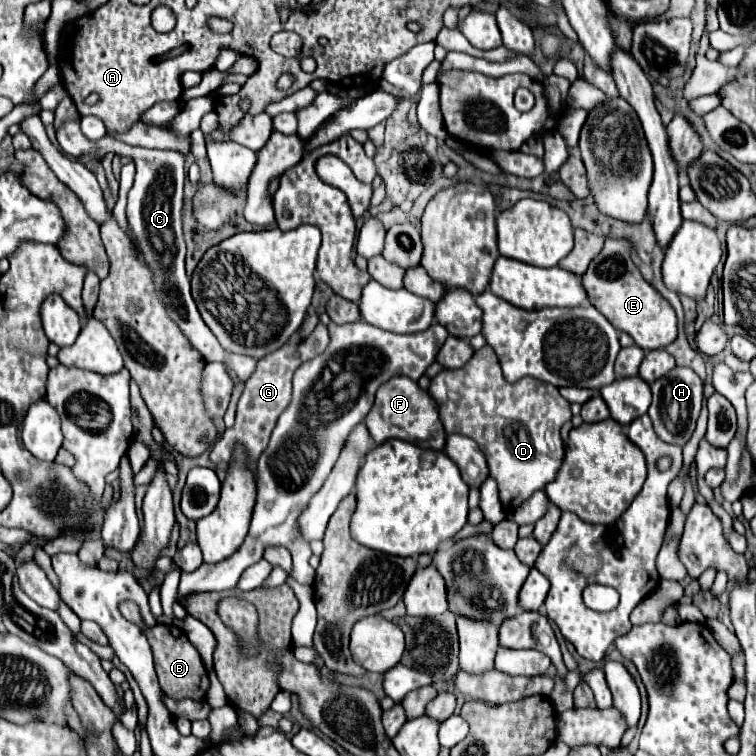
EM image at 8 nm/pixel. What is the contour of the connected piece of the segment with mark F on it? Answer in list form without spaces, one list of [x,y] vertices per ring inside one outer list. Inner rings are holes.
[[[396,377],[388,383],[382,383],[382,387],[376,393],[376,401],[372,411],[364,419],[372,439],[380,445],[388,439],[402,439],[408,443],[416,443],[416,447],[424,449],[444,449],[446,433],[438,417],[438,407],[432,401],[432,397],[418,387],[416,381],[408,377]]]

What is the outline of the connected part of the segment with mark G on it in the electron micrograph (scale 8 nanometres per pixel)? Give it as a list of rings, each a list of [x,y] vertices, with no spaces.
[[[318,323],[316,331],[312,331],[312,335],[306,337],[304,341],[300,341],[300,343],[286,343],[284,347],[280,347],[280,351],[268,353],[266,357],[262,357],[256,363],[256,371],[246,381],[246,389],[244,389],[244,393],[242,393],[242,397],[238,401],[238,411],[236,411],[236,423],[234,423],[234,427],[226,429],[220,435],[220,439],[212,445],[210,453],[208,453],[208,459],[212,463],[218,463],[218,461],[228,463],[234,443],[242,443],[248,449],[248,457],[250,457],[250,463],[252,463],[250,467],[256,469],[256,461],[258,461],[260,453],[268,445],[268,439],[270,439],[272,427],[276,425],[278,415],[290,403],[290,397],[292,397],[292,375],[294,375],[294,371],[304,361],[320,355],[328,347],[328,341],[330,341],[330,337],[328,337],[326,325]]]

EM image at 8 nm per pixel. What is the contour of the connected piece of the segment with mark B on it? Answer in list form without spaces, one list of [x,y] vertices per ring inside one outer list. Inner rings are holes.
[[[132,601],[120,603],[120,613],[122,613],[130,623],[136,623],[136,625],[144,631],[144,635],[148,637],[148,643],[150,643],[152,653],[154,653],[154,665],[156,665],[160,689],[162,689],[168,697],[172,697],[174,701],[180,701],[180,699],[204,701],[204,699],[206,699],[206,689],[208,689],[208,681],[204,681],[206,669],[204,669],[204,663],[202,663],[200,653],[198,653],[196,647],[188,641],[186,633],[184,633],[182,629],[178,629],[176,625],[144,627],[144,621],[140,619],[140,611],[138,611],[136,603],[132,603]]]

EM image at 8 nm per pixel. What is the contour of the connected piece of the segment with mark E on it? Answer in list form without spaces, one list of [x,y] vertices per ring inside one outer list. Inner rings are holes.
[[[606,239],[600,255],[590,263],[580,283],[588,295],[588,303],[594,305],[616,329],[628,333],[644,351],[664,349],[676,339],[676,313],[672,305],[644,281],[632,259],[630,243],[624,239]]]

